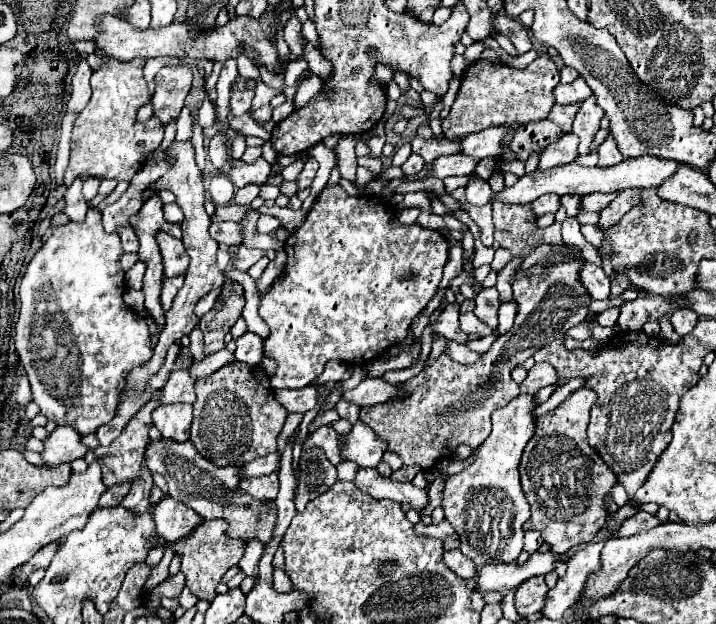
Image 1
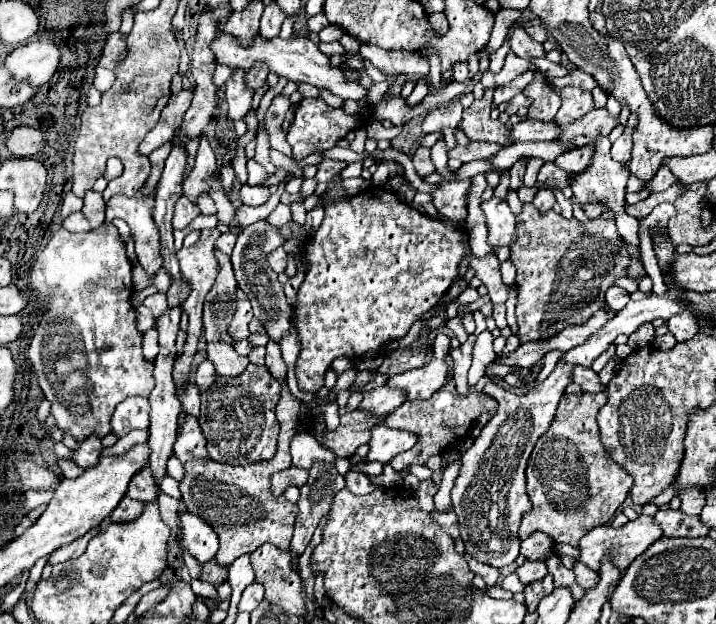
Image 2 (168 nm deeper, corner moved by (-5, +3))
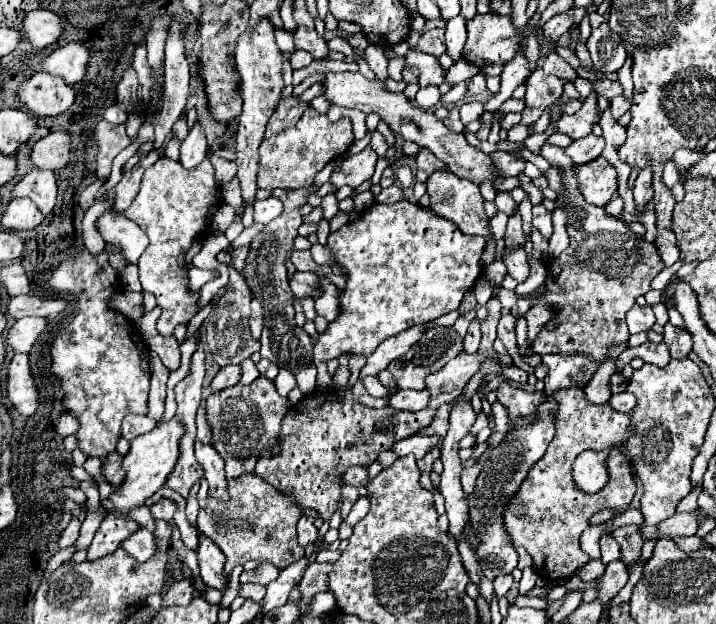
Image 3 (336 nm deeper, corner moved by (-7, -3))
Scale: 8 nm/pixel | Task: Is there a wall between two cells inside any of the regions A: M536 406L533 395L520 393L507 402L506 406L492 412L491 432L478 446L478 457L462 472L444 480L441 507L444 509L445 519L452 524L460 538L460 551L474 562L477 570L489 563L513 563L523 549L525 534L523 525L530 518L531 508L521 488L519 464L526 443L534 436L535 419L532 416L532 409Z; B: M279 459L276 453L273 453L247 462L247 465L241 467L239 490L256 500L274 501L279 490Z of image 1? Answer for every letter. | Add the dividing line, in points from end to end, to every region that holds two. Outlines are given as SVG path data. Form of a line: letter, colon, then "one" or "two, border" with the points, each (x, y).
A: one
B: two, border (276, 472), (272, 471), (242, 478)

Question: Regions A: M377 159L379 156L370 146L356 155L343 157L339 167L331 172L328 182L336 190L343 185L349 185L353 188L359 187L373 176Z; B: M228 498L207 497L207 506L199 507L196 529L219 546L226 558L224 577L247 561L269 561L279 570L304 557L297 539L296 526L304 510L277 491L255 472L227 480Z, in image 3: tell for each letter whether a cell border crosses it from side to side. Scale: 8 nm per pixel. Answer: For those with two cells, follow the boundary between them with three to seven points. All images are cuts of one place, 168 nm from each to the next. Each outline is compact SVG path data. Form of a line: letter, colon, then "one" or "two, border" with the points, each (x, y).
A: one
B: one

